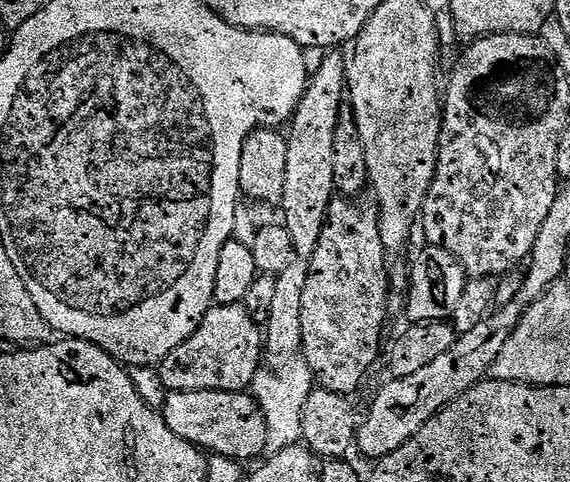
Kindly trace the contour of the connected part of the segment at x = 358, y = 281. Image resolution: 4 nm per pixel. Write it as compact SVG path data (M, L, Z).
M334 197L325 215L319 242L309 262L307 285L303 292L302 355L316 383L333 393L352 395L363 382L380 352L383 330L389 312L388 253L379 230L379 214L374 207L359 206L346 197Z

